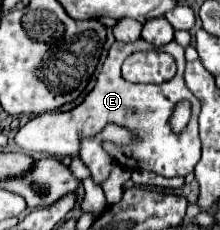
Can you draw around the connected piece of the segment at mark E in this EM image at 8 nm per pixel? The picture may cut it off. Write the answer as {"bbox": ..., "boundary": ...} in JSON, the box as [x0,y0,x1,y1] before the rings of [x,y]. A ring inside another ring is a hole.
{"bbox":[16,39,200,177],"boundary":[[[138,39],[134,43],[114,41],[108,51],[108,57],[102,65],[102,71],[96,79],[96,85],[86,95],[86,99],[68,113],[42,113],[42,115],[30,119],[16,133],[18,147],[22,147],[30,153],[48,153],[52,157],[72,157],[74,159],[80,155],[82,137],[96,137],[106,123],[120,123],[128,129],[144,131],[144,139],[140,139],[140,143],[136,143],[134,147],[116,147],[114,143],[102,143],[104,151],[108,155],[112,155],[112,159],[118,165],[122,165],[130,171],[146,169],[146,171],[152,171],[162,177],[178,177],[178,175],[186,177],[188,173],[192,173],[194,165],[200,159],[200,137],[198,137],[200,101],[196,99],[196,95],[192,95],[192,91],[184,83],[184,65],[186,65],[184,47],[180,47],[176,41],[170,41],[168,45],[162,47],[162,51],[174,55],[176,63],[178,63],[178,71],[176,71],[174,79],[170,79],[168,83],[160,83],[160,85],[128,83],[120,71],[126,57],[130,57],[134,51],[148,51],[150,47],[152,45],[146,43],[144,39]],[[182,99],[188,99],[192,103],[192,123],[188,123],[186,131],[176,135],[168,127],[168,115],[172,113],[172,107]]]}

